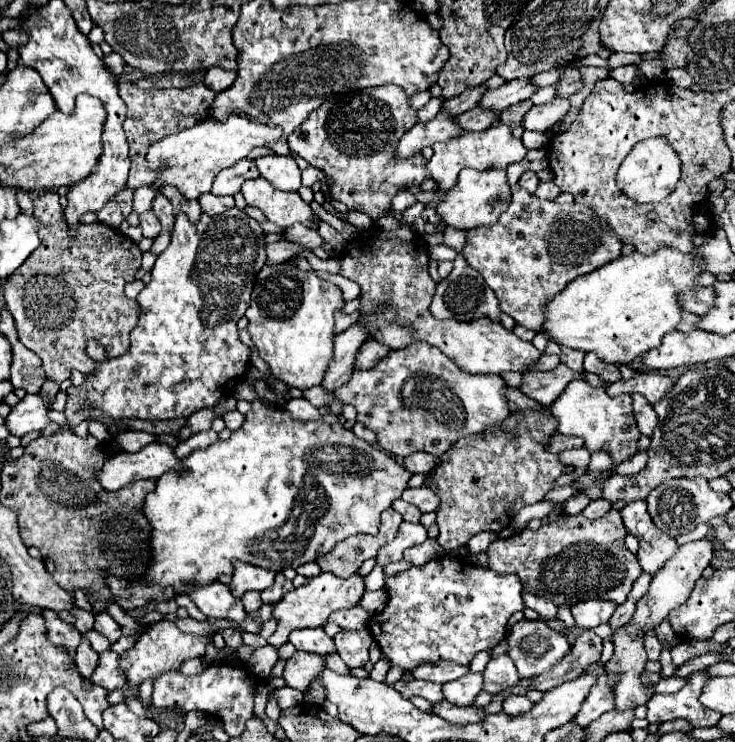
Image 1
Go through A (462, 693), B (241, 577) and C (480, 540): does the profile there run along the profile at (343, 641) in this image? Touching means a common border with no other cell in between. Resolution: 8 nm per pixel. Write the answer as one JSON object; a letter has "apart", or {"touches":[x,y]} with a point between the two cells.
{"A":"apart","B":"apart","C":"apart"}

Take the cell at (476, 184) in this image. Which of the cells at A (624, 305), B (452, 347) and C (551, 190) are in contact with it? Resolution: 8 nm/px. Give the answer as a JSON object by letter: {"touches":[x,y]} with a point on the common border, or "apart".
{"A":"apart","B":{"touches":[425,240]},"C":"apart"}

